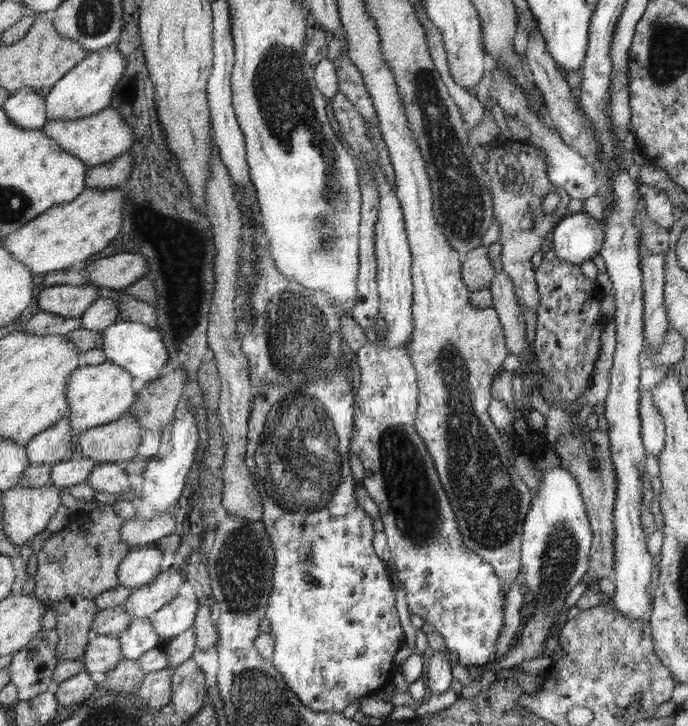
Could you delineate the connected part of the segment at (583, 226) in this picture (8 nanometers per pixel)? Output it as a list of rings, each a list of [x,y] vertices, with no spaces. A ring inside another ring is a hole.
[[[580,211],[562,217],[551,235],[553,252],[558,258],[580,265],[600,254],[605,242],[605,225]]]

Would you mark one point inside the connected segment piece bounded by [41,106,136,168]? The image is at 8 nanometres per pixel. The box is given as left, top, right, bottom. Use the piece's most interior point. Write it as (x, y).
(101, 138)

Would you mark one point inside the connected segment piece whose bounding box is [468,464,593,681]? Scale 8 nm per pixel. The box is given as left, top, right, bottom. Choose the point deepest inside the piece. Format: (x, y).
(556, 543)

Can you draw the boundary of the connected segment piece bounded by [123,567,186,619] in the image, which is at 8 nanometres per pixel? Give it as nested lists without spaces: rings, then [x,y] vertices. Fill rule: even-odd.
[[[171,567],[162,571],[146,586],[131,589],[130,598],[123,608],[128,615],[134,618],[152,618],[158,612],[177,598],[178,589],[186,581],[185,576],[177,569]]]

